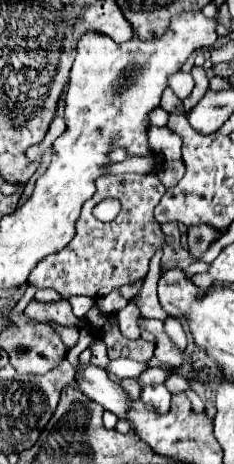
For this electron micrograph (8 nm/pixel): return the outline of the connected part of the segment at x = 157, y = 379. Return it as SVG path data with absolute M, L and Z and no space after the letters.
M151 367L151 369L147 369L147 371L143 371L139 377L137 377L137 381L139 381L139 385L159 385L159 383L163 383L165 379L167 379L167 371L165 369L161 369L161 367Z

